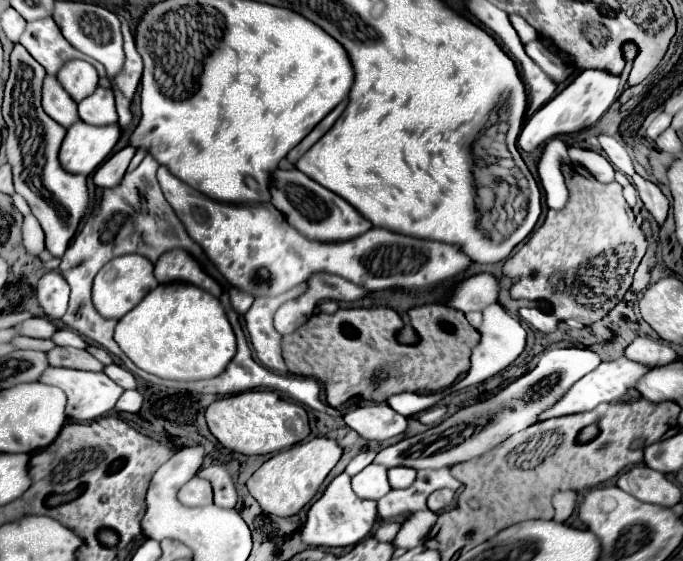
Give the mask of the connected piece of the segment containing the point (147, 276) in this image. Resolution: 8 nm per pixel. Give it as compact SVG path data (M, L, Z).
M122 255L122 257L116 257L116 259L108 261L98 271L98 275L94 277L92 303L100 311L102 317L120 319L130 309L134 309L142 301L142 297L148 291L152 291L156 285L158 285L158 281L154 277L154 265L146 257L142 257L142 255Z

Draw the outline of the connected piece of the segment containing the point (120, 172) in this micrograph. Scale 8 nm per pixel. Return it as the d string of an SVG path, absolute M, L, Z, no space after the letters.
M124 147L120 149L118 153L114 153L110 159L106 159L94 173L94 183L98 187L116 187L122 177L124 177L124 171L130 163L130 159L134 157L136 149L134 147Z

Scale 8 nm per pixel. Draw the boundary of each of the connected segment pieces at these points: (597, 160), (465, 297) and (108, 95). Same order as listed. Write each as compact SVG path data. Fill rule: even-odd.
M572 147L568 151L568 157L572 163L582 165L590 175L594 175L594 179L598 179L600 183L610 183L614 181L614 169L608 163L608 159L596 151L588 151L588 149L578 149Z
M480 273L480 275L468 277L466 281L462 281L456 287L454 297L448 301L448 305L464 313L482 311L486 305L496 303L496 297L498 297L496 279L488 273Z
M96 87L92 95L78 103L78 115L82 121L90 125L110 125L118 121L116 105L114 105L114 91Z

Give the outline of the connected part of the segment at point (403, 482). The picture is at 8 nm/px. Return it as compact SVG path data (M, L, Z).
M394 467L394 469L388 471L392 489L406 489L406 487L410 487L414 483L416 475L418 473L414 469L408 469L408 467Z

